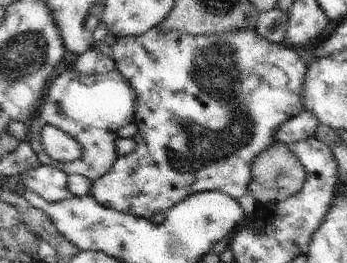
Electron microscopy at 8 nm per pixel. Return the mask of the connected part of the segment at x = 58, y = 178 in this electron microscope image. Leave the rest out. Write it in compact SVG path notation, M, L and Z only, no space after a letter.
M38 165L32 171L19 175L24 187L38 193L46 201L57 203L64 199L74 199L76 195L68 189L68 174L57 167Z

